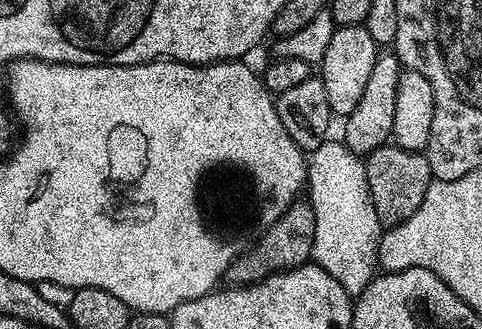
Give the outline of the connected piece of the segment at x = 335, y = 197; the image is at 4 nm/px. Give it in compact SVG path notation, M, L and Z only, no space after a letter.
M325 140L310 150L306 158L305 181L309 189L311 185L309 200L315 216L311 252L314 264L329 271L347 293L364 293L377 276L381 236L377 211L373 211L373 199L369 195L364 158L347 149L342 140Z

